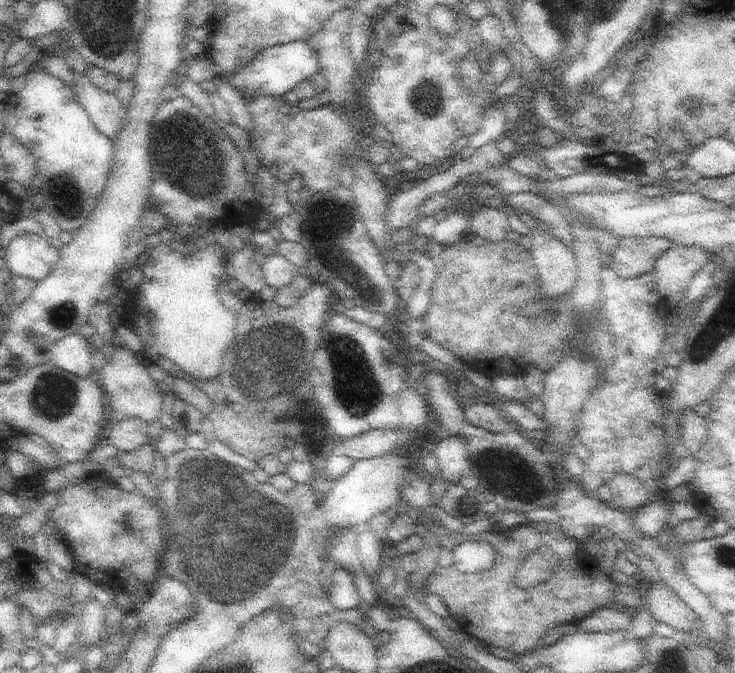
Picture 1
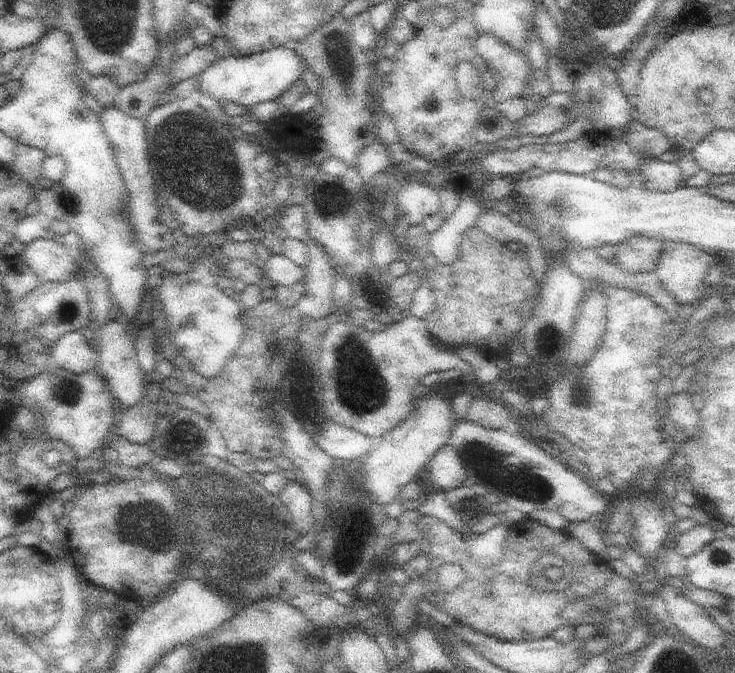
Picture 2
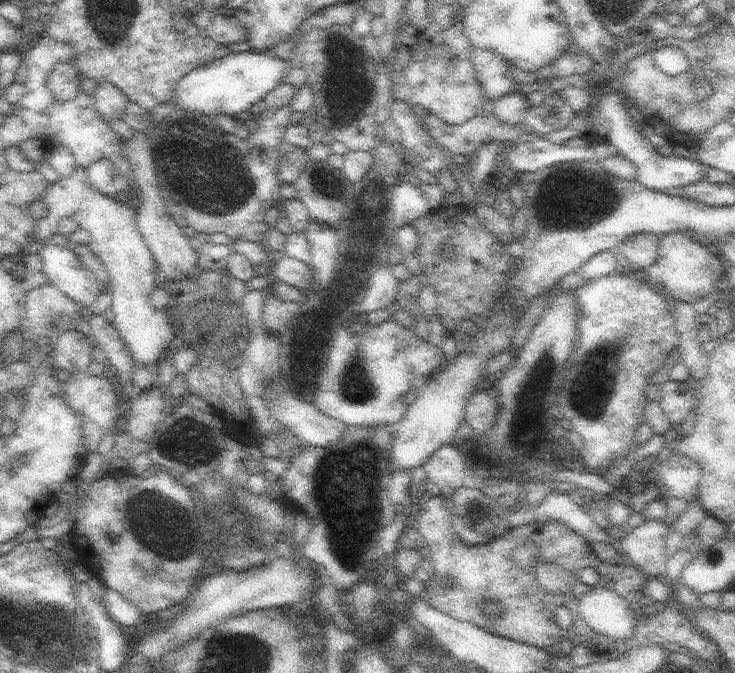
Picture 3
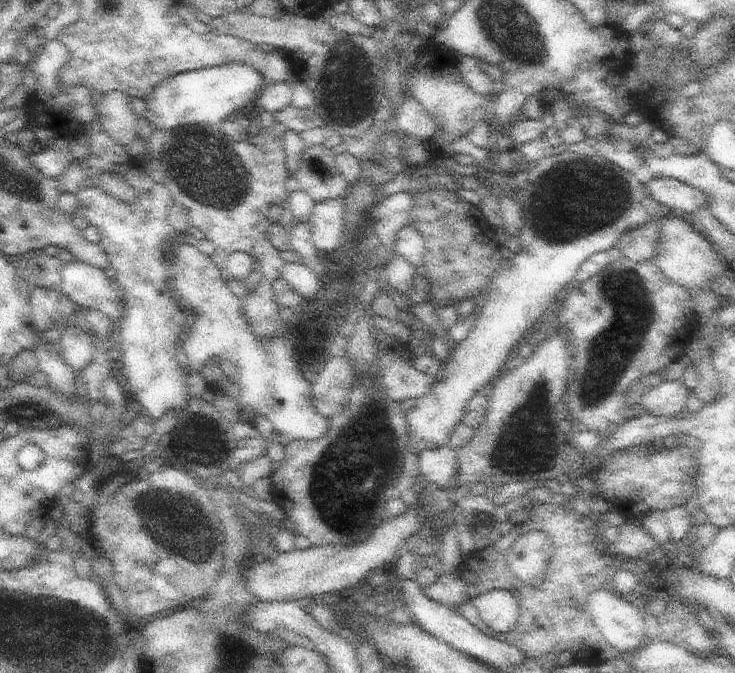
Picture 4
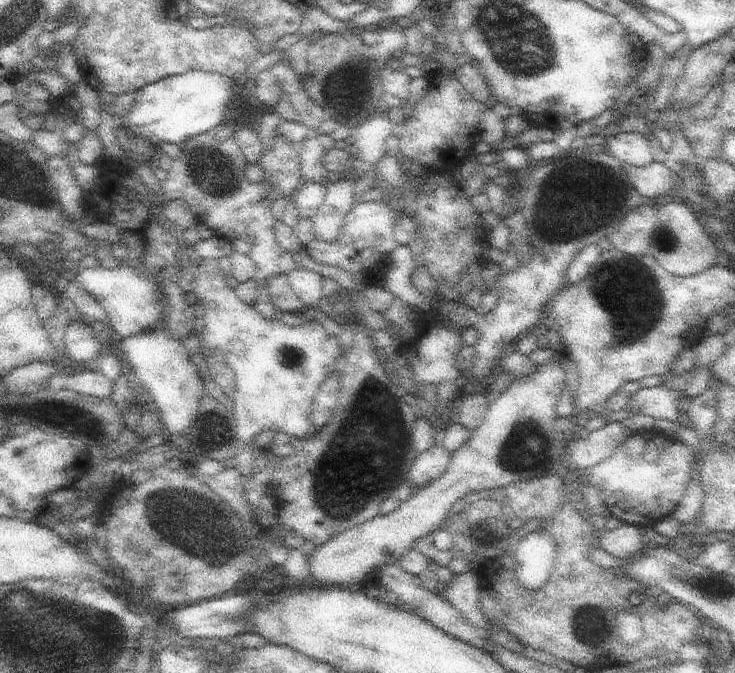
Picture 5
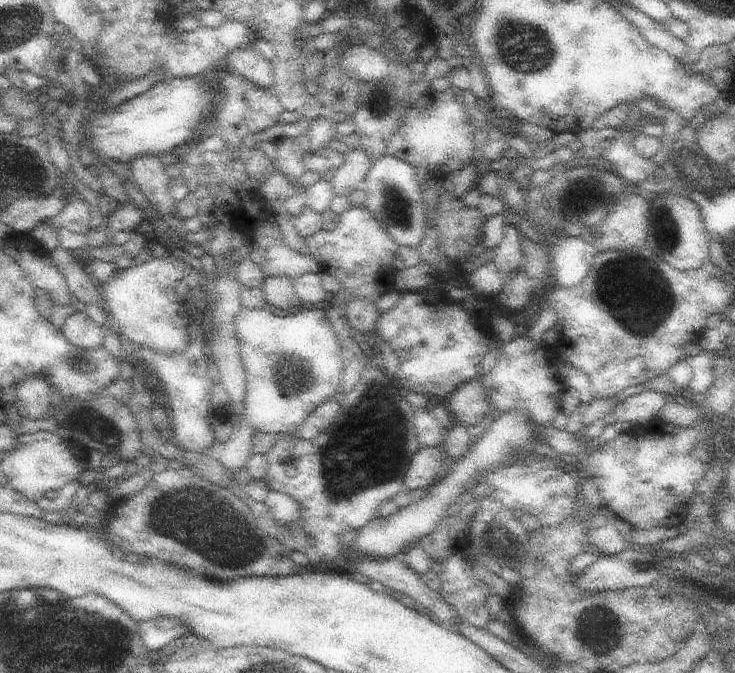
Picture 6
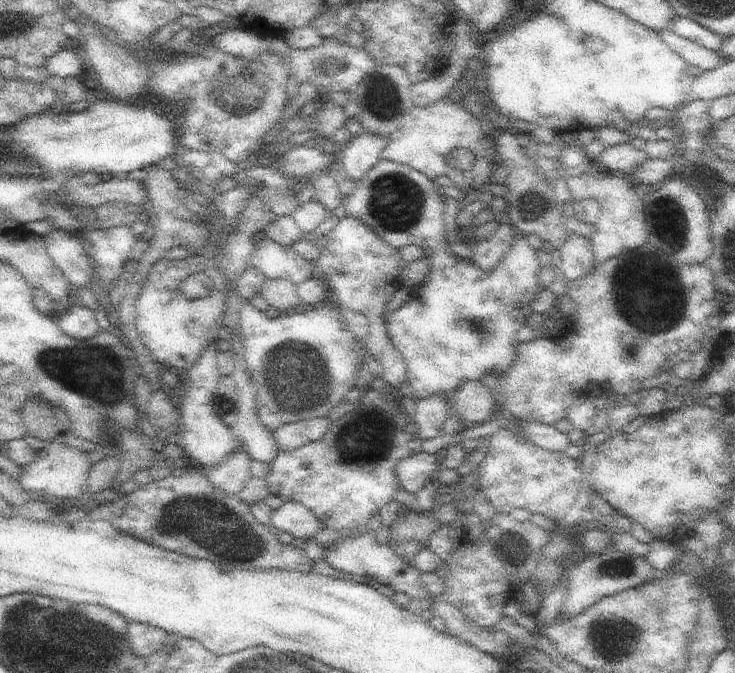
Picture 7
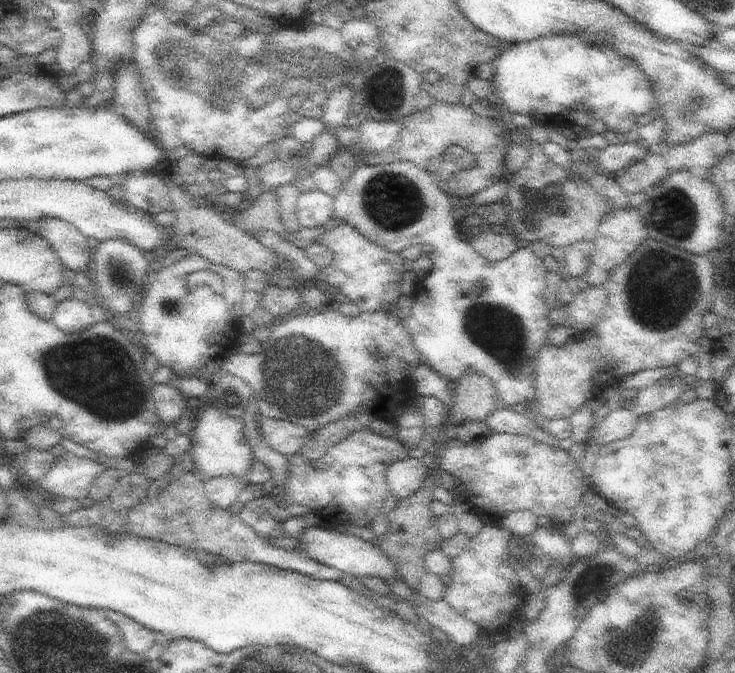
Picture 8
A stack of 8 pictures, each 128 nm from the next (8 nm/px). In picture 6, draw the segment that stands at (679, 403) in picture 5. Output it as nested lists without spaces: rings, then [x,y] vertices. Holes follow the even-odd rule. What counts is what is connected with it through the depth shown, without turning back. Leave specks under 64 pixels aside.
[[[643,390],[619,403],[612,414],[617,421],[643,425],[658,417],[660,410],[671,400],[673,397],[662,390]]]

